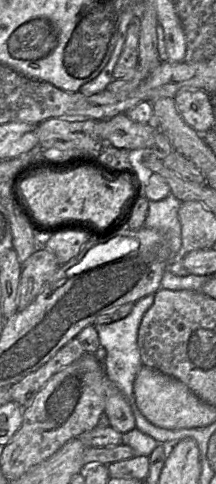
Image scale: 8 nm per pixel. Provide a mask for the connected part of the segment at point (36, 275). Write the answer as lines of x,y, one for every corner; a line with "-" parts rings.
41,247
22,265
20,285
17,294
17,309
27,308
41,292
45,283
58,270
60,264
56,256

